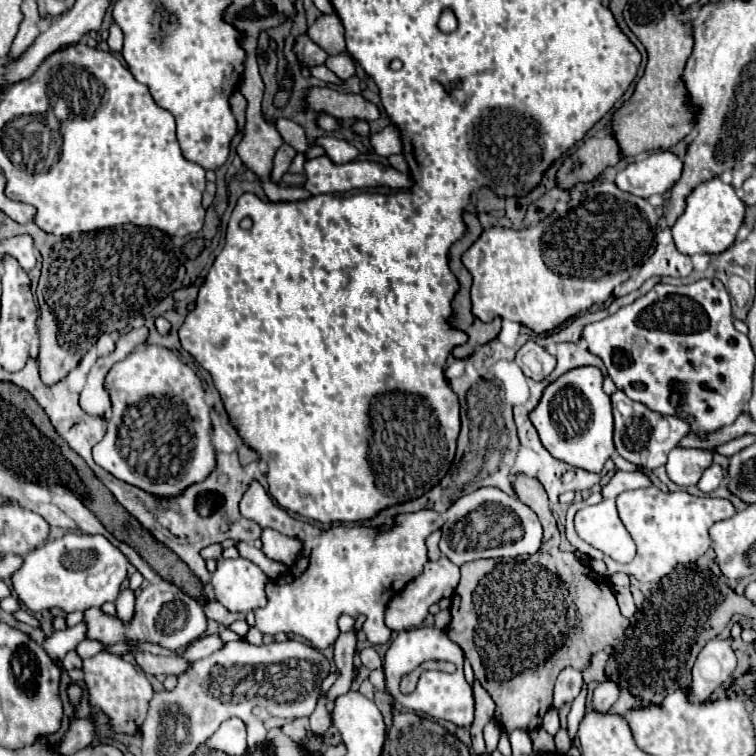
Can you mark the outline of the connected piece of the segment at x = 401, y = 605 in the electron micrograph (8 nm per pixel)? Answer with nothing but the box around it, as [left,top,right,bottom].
[385,557,459,633]

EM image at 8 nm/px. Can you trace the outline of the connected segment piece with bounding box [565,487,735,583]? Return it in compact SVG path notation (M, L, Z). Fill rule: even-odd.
M645 487L645 489L635 489L635 491L625 491L617 497L617 511L621 521L627 525L627 529L633 529L633 541L637 545L637 557L633 561L633 565L621 565L617 561L613 561L609 555L605 555L603 551L591 547L589 543L585 543L575 527L573 527L573 517L577 513L577 509L599 503L601 497L597 493L593 493L589 499L583 499L581 503L573 503L567 511L567 539L571 541L571 545L581 551L583 555L591 557L591 559L601 559L607 563L609 569L609 577L623 571L629 577L643 581L643 583L651 583L651 581L659 581L661 577L669 575L677 565L687 565L697 561L709 547L711 547L711 537L709 537L709 527L717 521L729 519L733 517L735 509L729 501L725 499L711 499L711 497L693 497L685 491L677 491L677 493L663 493L657 487Z

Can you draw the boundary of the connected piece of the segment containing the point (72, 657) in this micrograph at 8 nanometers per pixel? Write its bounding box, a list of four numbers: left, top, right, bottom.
[61,650,83,671]

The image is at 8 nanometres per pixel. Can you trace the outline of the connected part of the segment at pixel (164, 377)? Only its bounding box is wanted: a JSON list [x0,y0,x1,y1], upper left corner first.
[93,345,217,499]

